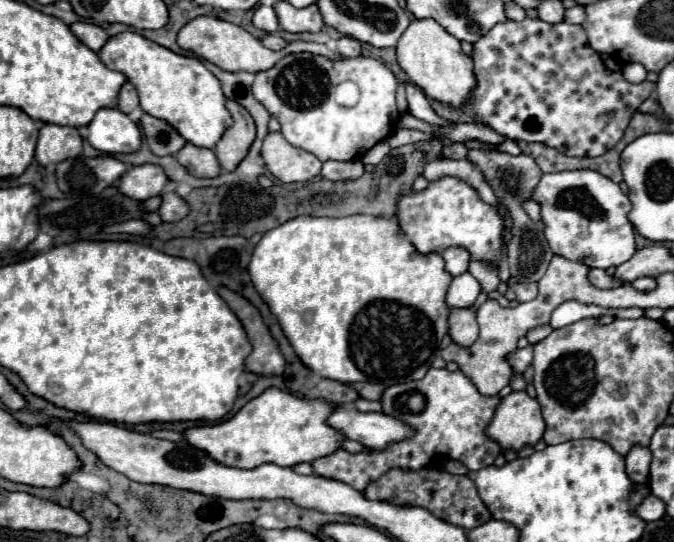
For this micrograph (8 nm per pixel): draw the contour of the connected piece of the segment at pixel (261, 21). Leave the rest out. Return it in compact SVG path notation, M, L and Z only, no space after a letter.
M259 6L255 10L253 24L255 24L255 28L265 30L265 32L277 32L279 30L279 20L277 20L277 14L271 6Z

